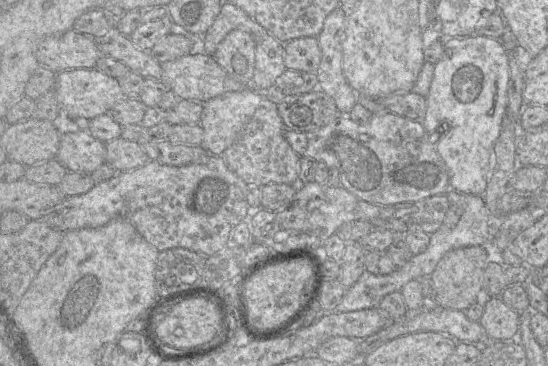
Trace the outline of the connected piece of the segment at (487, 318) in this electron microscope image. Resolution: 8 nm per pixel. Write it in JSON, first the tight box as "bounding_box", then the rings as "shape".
{"bounding_box":[479,297,520,341],"shape":[[[491,297],[484,306],[479,320],[490,341],[510,339],[519,329],[520,315],[501,298]]]}

